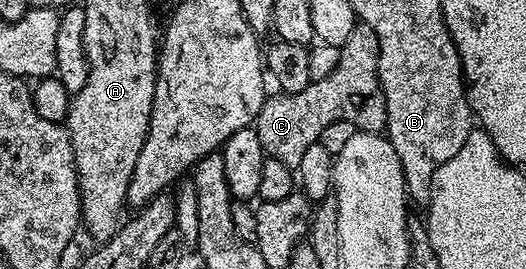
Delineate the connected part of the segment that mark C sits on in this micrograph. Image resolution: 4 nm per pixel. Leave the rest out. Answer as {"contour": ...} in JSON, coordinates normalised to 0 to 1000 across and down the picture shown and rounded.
{"contour":[[[681,82],[660,156],[646,167],[641,245],[622,290],[593,301],[568,349],[506,353],[485,472],[506,584],[563,628],[584,543],[605,532],[614,480],[639,446],[667,454],[688,491],[722,494],[736,454],[736,394],[721,305],[721,149],[705,97]]]}

